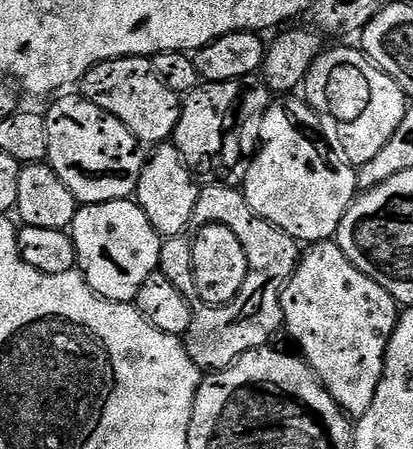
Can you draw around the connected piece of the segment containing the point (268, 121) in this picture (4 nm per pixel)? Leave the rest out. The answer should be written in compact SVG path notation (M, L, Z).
M276 100L269 105L268 109L264 111L260 122L260 138L264 143L260 146L260 151L252 158L252 163L248 166L248 171L244 174L244 183L242 183L242 189L244 192L244 199L246 204L250 204L250 208L258 216L262 216L262 220L266 220L270 224L274 224L278 228L282 228L282 232L286 232L286 236L290 236L296 242L301 244L315 244L318 242L327 242L335 239L338 228L342 224L342 216L346 216L346 212L352 207L352 202L358 197L358 187L356 185L356 170L345 162L323 137L318 136L318 119L311 106L307 101L299 100L300 102L288 102L283 106L283 101Z

